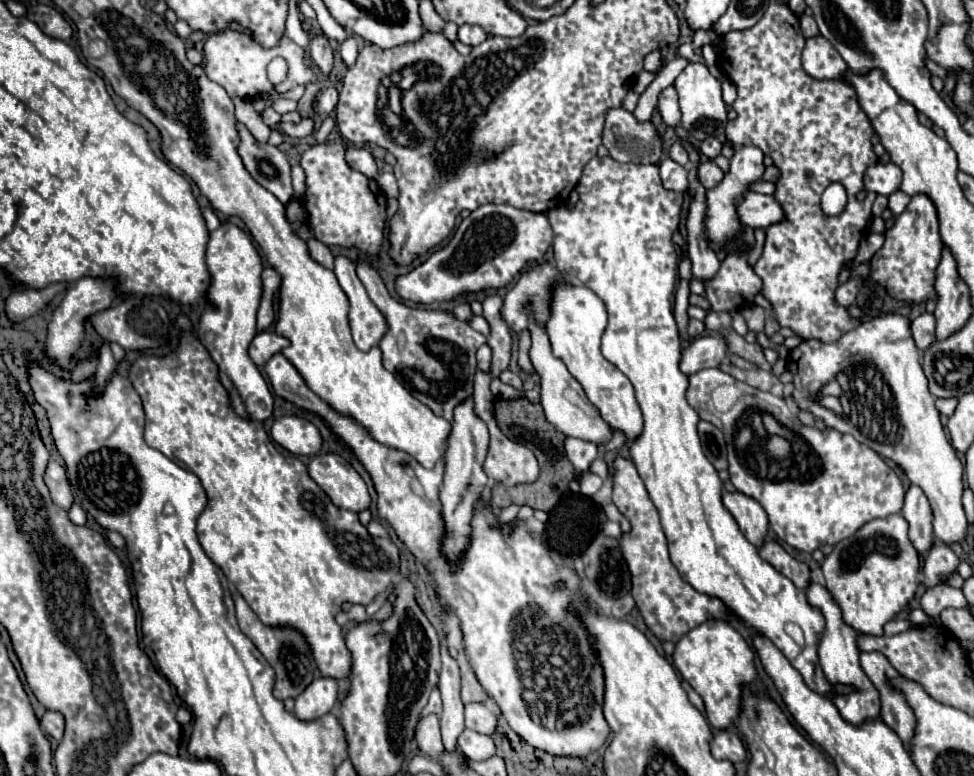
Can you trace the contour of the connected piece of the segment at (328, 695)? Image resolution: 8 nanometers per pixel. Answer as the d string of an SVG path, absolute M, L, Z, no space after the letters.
M316 678L298 698L294 714L302 722L312 722L328 714L338 700L338 684L334 678Z

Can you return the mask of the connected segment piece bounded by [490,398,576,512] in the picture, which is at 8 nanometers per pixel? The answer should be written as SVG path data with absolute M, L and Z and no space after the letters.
M526 398L496 400L494 402L494 418L506 438L524 444L528 450L532 450L536 454L536 458L540 462L540 476L532 484L518 484L512 488L504 488L500 484L500 486L492 488L492 492L490 492L492 504L496 504L498 508L506 508L510 504L520 504L520 506L528 504L536 510L550 512L554 508L554 504L558 502L558 498L568 490L568 484L576 478L576 470L572 468L572 462L568 460L568 456L564 452L566 436L546 420L540 404L532 404Z

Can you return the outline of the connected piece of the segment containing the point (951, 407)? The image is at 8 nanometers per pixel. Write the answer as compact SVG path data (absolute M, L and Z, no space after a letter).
M938 398L936 400L936 408L940 410L940 414L946 414L946 416L950 416L956 410L956 404L958 404L956 398Z

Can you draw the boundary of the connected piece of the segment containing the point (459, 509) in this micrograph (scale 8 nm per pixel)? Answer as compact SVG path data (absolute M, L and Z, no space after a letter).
M468 396L464 402L460 402L454 410L454 420L450 422L450 440L448 440L448 452L446 452L446 476L444 484L440 488L440 500L442 500L442 516L446 522L446 538L444 538L444 554L450 562L454 562L460 552L468 546L468 534L470 534L470 518L474 512L474 502L482 496L486 488L486 474L484 474L484 460L488 452L488 428L484 420L474 410L474 398Z

